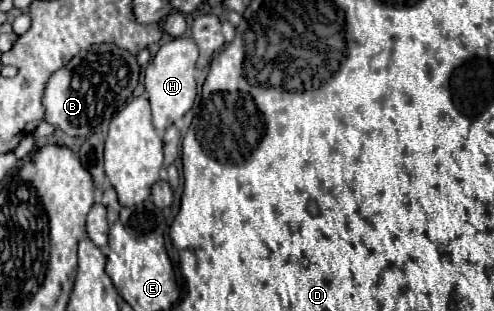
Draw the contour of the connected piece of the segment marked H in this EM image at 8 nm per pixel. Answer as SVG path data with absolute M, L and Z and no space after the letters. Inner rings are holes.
M173 38L163 44L155 58L145 70L145 92L153 110L153 126L163 134L175 120L191 110L195 102L195 62L197 62L197 44L191 38Z

